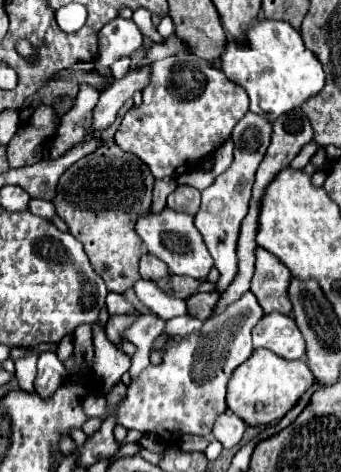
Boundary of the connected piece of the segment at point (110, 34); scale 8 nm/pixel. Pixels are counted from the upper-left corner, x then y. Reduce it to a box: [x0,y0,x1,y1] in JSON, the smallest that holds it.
[94,19,142,67]

